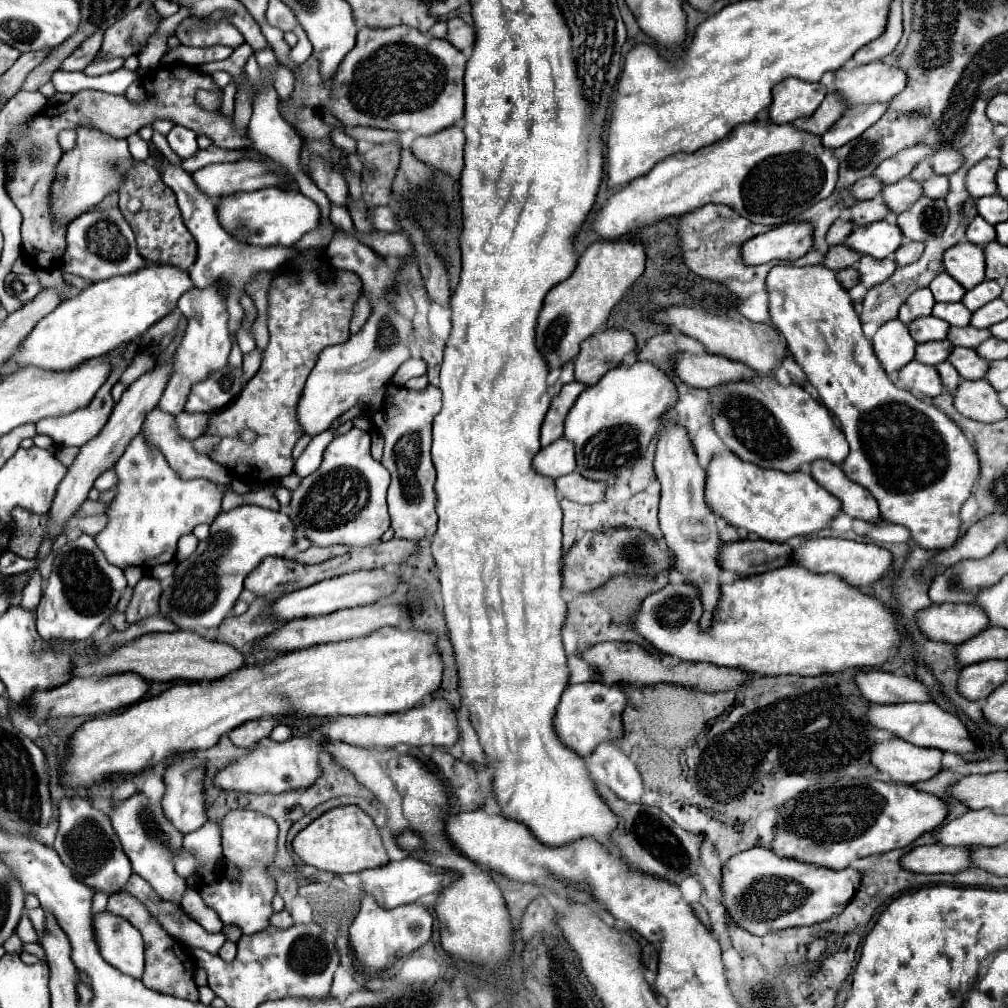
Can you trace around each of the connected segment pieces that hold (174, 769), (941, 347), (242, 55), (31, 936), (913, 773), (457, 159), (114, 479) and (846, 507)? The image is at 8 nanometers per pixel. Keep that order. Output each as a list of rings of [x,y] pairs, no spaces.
[[[194,759],[176,761],[164,773],[166,793],[162,809],[166,819],[184,835],[196,831],[206,821],[202,777],[204,763]]]
[[[948,339],[932,341],[932,343],[920,343],[916,347],[916,359],[936,359],[936,361],[930,361],[928,365],[938,365],[938,363],[948,359],[952,349],[954,349],[954,345],[948,343]]]
[[[242,43],[238,49],[234,49],[234,55],[230,55],[228,59],[202,65],[200,69],[202,69],[204,73],[226,71],[226,73],[230,73],[234,79],[240,79],[243,77],[244,63],[246,63],[246,59],[248,59],[250,55],[252,55],[252,47],[248,47],[246,43]]]
[[[22,915],[18,927],[16,927],[16,935],[24,941],[24,943],[36,943],[36,931],[30,923],[30,919],[26,915]]]
[[[890,739],[872,747],[872,765],[892,775],[898,783],[920,783],[942,771],[942,751],[912,745],[904,739]]]
[[[460,121],[456,123],[456,127],[448,127],[436,135],[414,139],[410,151],[422,163],[458,181],[462,171],[462,147],[464,147],[464,133]]]
[[[108,469],[108,471],[104,471],[96,481],[94,481],[94,487],[102,493],[102,491],[108,491],[108,489],[112,489],[112,487],[116,487],[118,485],[118,475],[116,475],[116,471],[114,469]]]
[[[812,463],[812,477],[834,497],[842,501],[842,511],[852,519],[862,519],[868,523],[878,523],[878,503],[876,499],[858,483],[850,481],[838,465],[832,463]]]

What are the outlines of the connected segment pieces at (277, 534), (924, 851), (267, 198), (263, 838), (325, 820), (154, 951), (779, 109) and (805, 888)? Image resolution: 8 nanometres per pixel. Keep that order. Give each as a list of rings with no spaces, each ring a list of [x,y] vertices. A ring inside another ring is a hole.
[[[240,505],[220,513],[210,525],[210,537],[198,543],[198,549],[174,571],[174,583],[162,593],[160,613],[186,627],[218,627],[226,613],[234,607],[244,577],[268,557],[284,557],[296,543],[294,523],[280,511],[270,511],[256,505]]]
[[[934,843],[934,845],[924,845],[924,847],[912,849],[910,853],[904,855],[904,859],[900,859],[900,863],[902,863],[902,867],[916,871],[916,873],[960,873],[972,865],[972,859],[970,859],[972,849],[974,847],[950,847],[950,845]]]
[[[278,187],[220,197],[220,201],[216,203],[216,211],[218,221],[226,231],[232,231],[238,225],[242,225],[248,243],[260,247],[294,247],[302,239],[302,235],[320,227],[320,207],[312,199],[308,199],[300,191],[280,191]]]
[[[248,809],[230,811],[222,819],[224,857],[232,861],[234,865],[240,865],[242,879],[236,883],[228,879],[216,879],[216,883],[212,885],[202,885],[202,891],[200,891],[204,903],[218,913],[224,925],[238,925],[242,933],[246,935],[264,931],[264,927],[270,925],[270,917],[274,913],[270,903],[272,903],[272,897],[276,895],[276,885],[274,885],[274,879],[266,873],[266,865],[274,857],[276,835],[278,835],[278,827],[266,815],[248,811]],[[264,915],[266,915],[266,921],[264,921]]]
[[[356,805],[336,807],[336,809],[320,815],[316,821],[312,821],[306,829],[302,829],[294,837],[292,849],[306,865],[312,865],[316,869],[330,871],[336,875],[364,871],[364,869],[372,869],[372,867],[388,863],[388,855],[386,855],[386,849],[382,845],[378,831],[376,831],[376,825]]]
[[[124,891],[112,895],[108,899],[108,907],[106,911],[114,913],[114,915],[120,915],[124,919],[128,919],[140,933],[145,943],[145,969],[142,982],[146,987],[158,991],[158,993],[164,993],[164,995],[172,995],[172,997],[182,997],[182,999],[190,999],[190,1001],[198,1001],[198,987],[192,979],[192,973],[194,973],[194,963],[192,963],[192,957],[190,957],[190,951],[186,955],[186,949],[176,941],[172,939],[158,923],[156,919],[152,919],[150,915],[148,917],[142,917],[138,911],[138,907],[134,905],[134,909],[128,909],[128,905],[124,903]]]
[[[786,79],[774,87],[774,101],[770,105],[770,119],[778,125],[792,123],[800,117],[812,115],[828,89],[822,83],[800,79]]]
[[[752,847],[748,851],[734,855],[732,859],[724,863],[722,901],[728,915],[732,915],[734,923],[738,923],[742,929],[754,935],[766,935],[770,931],[780,931],[788,927],[800,927],[800,925],[814,925],[814,923],[830,919],[832,915],[844,911],[844,907],[856,895],[860,883],[862,883],[862,873],[852,867],[842,869],[842,871],[832,871],[832,869],[824,869],[812,863],[802,863],[796,859],[782,859],[774,855],[774,851],[764,849],[764,847]]]

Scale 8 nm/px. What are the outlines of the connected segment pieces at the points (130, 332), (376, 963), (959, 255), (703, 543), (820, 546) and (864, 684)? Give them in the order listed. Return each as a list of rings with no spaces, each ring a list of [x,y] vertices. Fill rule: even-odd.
[[[152,265],[128,277],[96,281],[78,295],[62,301],[50,315],[40,319],[28,339],[24,339],[12,355],[12,361],[18,367],[34,365],[48,371],[72,371],[88,359],[108,355],[116,347],[136,341],[150,325],[176,309],[178,297],[188,289],[192,289],[188,273]]]
[[[364,895],[362,907],[354,923],[350,925],[350,945],[356,959],[366,971],[380,971],[392,965],[400,955],[412,953],[414,949],[424,945],[432,935],[432,923],[432,915],[420,903],[408,903],[396,909],[382,909],[380,905],[376,905],[372,895]]]
[[[960,241],[944,253],[944,269],[964,289],[976,287],[984,281],[984,251],[980,245]]]
[[[670,425],[660,431],[658,447],[656,447],[656,461],[654,461],[656,477],[662,485],[662,499],[660,499],[660,529],[664,541],[674,557],[674,571],[684,577],[684,583],[690,583],[702,601],[704,613],[700,617],[700,627],[712,627],[712,615],[720,599],[720,573],[722,567],[718,563],[720,551],[720,537],[716,529],[716,515],[708,509],[704,499],[704,485],[706,473],[698,465],[694,449],[688,441],[688,435],[682,427]]]
[[[808,539],[802,547],[796,549],[794,563],[804,565],[814,573],[834,573],[848,581],[854,587],[864,587],[880,581],[892,567],[892,553],[874,543],[856,543],[846,539]]]
[[[868,671],[856,675],[856,685],[860,693],[876,705],[890,703],[928,703],[932,701],[930,691],[918,679],[906,675],[894,675],[886,671]]]

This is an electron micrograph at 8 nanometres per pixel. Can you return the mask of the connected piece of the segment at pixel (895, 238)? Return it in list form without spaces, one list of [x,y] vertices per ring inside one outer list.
[[[876,221],[864,227],[856,227],[846,239],[846,245],[854,247],[854,251],[862,255],[884,259],[902,245],[902,231],[898,225],[888,221]]]

